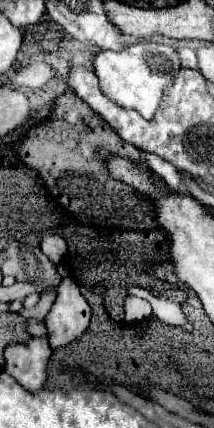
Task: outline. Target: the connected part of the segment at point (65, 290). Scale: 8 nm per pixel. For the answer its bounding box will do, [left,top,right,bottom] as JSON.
[46,278,92,350]

